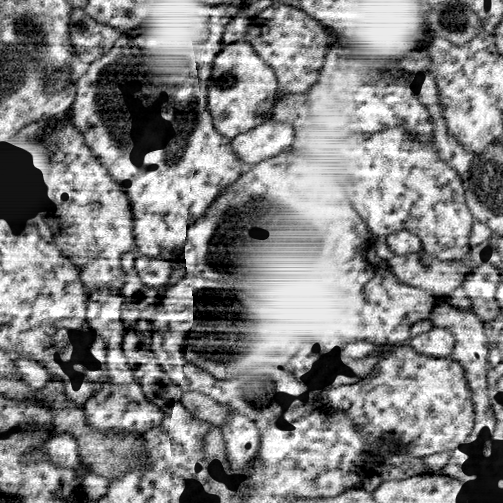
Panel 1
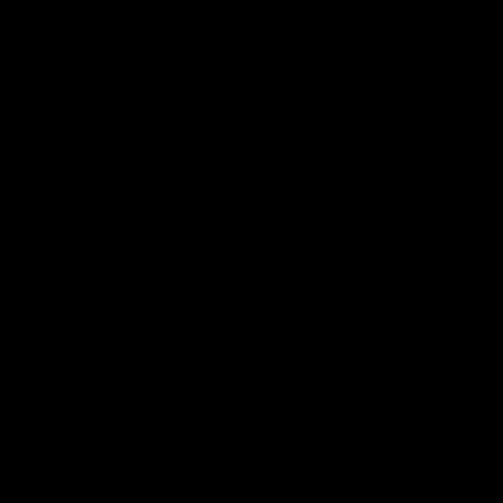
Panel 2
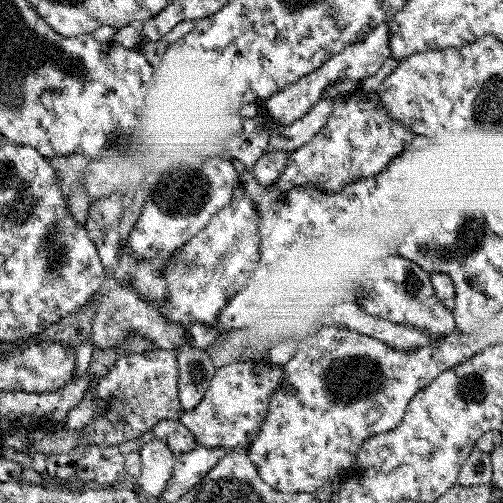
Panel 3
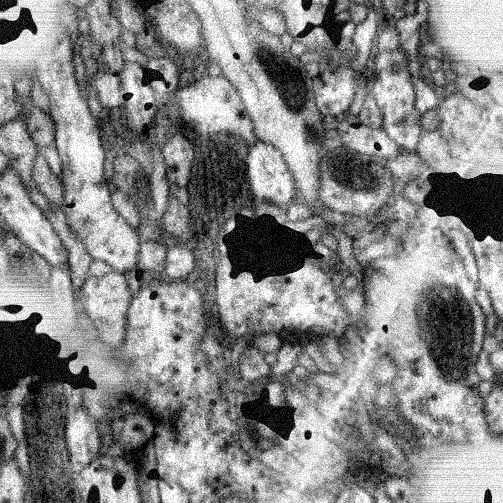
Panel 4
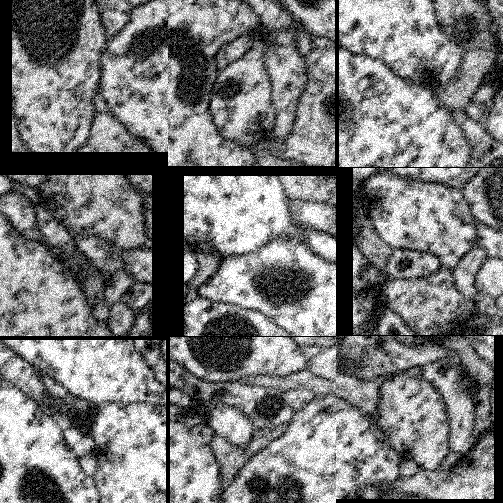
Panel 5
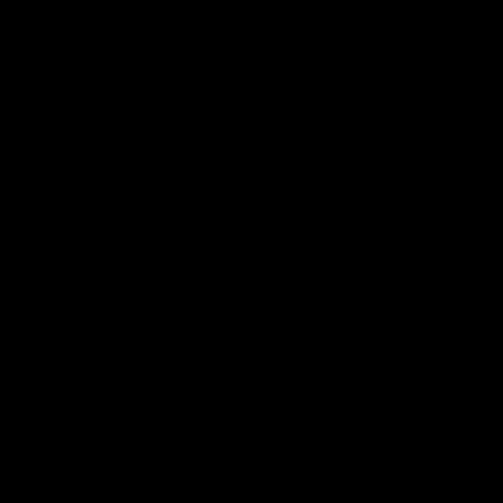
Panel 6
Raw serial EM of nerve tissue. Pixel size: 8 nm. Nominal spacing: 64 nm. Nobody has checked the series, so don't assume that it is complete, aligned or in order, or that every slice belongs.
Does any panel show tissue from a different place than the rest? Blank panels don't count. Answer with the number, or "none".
4

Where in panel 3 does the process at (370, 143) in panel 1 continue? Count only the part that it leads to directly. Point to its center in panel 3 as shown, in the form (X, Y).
(231, 412)

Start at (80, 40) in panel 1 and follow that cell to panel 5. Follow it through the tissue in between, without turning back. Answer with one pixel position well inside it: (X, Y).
(115, 12)

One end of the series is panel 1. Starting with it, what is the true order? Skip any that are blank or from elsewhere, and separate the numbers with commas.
1, 5, 3

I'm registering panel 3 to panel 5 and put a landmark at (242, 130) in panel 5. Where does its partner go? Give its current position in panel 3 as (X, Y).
(367, 280)

